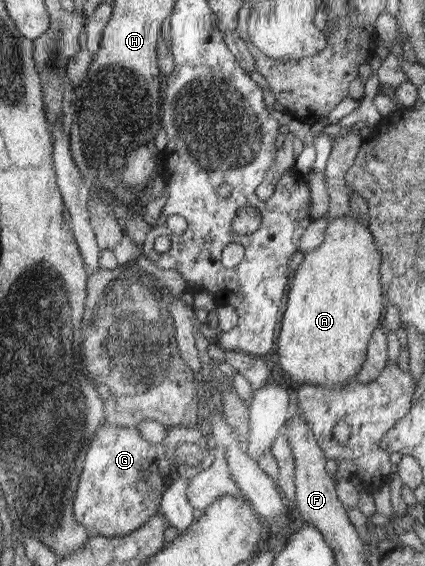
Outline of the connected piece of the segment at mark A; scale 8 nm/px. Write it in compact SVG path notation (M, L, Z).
M346 214L328 222L328 226L324 231L324 242L320 247L314 251L306 252L304 259L300 265L295 269L293 276L290 280L289 301L286 304L285 317L281 323L281 335L278 336L278 361L280 361L279 372L288 379L289 382L295 386L299 385L320 385L320 386L344 386L348 385L348 379L359 375L360 367L364 367L364 355L366 355L366 345L373 339L373 333L376 327L380 325L382 313L384 313L384 299L385 293L382 293L381 282L381 263L382 256L378 250L376 238L373 232L369 229L368 221L358 220L357 217Z

